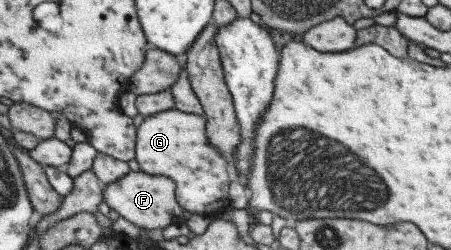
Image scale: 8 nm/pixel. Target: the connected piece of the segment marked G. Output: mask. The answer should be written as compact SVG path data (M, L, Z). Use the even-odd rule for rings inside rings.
M164 110L144 118L135 128L135 160L146 174L166 176L176 184L176 202L190 213L213 217L230 205L228 199L227 162L208 144L203 115Z

